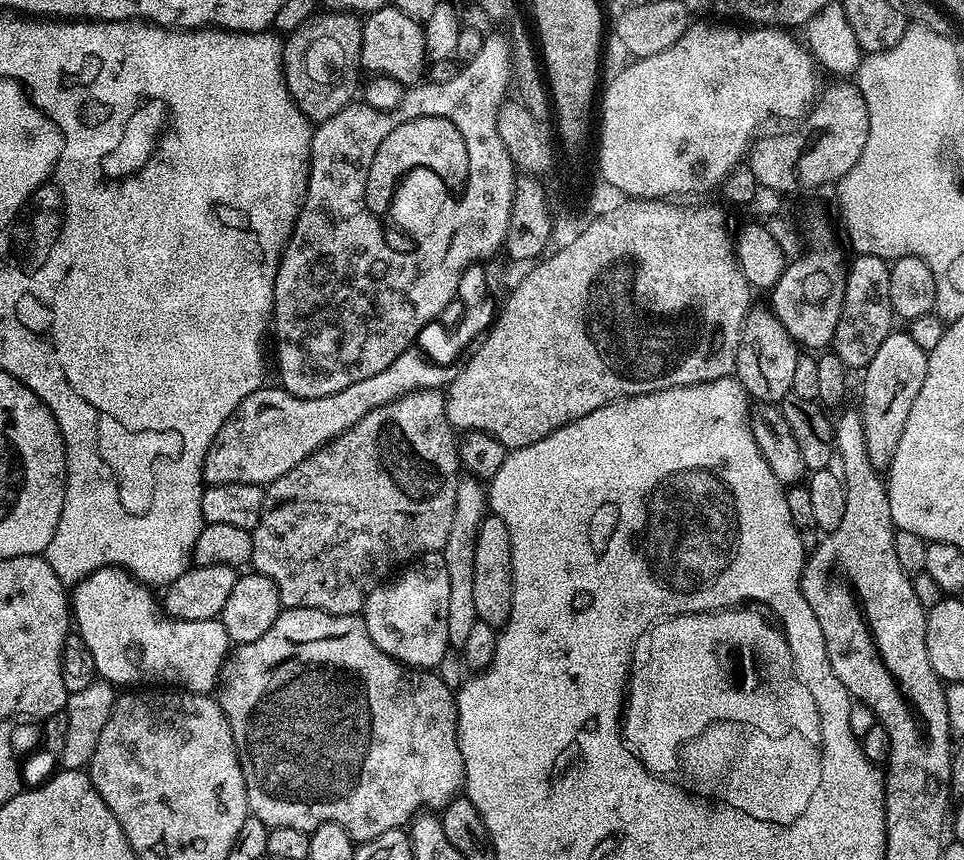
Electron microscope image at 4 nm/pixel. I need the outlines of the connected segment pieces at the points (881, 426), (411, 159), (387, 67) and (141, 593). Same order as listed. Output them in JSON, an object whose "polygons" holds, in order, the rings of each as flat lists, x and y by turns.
{"polygons":[[[893,330,886,342,878,346,878,354,863,369,864,389,860,392,859,411,864,418,864,437,873,463,878,466,891,464,894,454,898,450,898,442,902,442,902,430,906,430,906,418,910,418,910,406,914,406,914,398,918,398,918,390,922,390,922,382,926,382,928,373,928,353,914,342,911,331]],[[440,120,399,121,381,146,378,146,367,174,366,202,370,211,377,212,387,205,389,188,394,185,400,172,404,168,411,168,412,164,432,164,436,171,444,172,445,175,460,176,460,172,464,172,464,144,461,144,456,129]],[[394,6,380,8,367,13,361,30,361,52,359,67,375,76,389,76,412,86,425,75,426,57,424,55,424,29,414,18,406,18,402,10]],[[107,566,94,570,75,585,74,591,70,596,74,628,86,642,86,646,90,646,90,654,94,654,94,666,99,679,107,680,113,686,156,685,205,694,211,693,217,687,220,669,230,655,230,641,219,619,181,620,173,618,167,611,160,612,161,605,158,600,156,605,156,600,152,597,153,589,137,580,123,566]]]}

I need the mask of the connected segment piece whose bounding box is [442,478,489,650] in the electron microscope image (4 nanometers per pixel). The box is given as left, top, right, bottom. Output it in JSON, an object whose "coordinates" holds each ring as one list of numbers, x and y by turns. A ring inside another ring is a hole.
{"coordinates":[[464,478,456,491,454,523,450,526,450,538,446,538,443,550,446,574,450,574,450,614,448,615,448,643,453,649,463,649,470,629,476,624,474,610,474,546,478,542,478,530,489,511,485,485,475,478]]}

